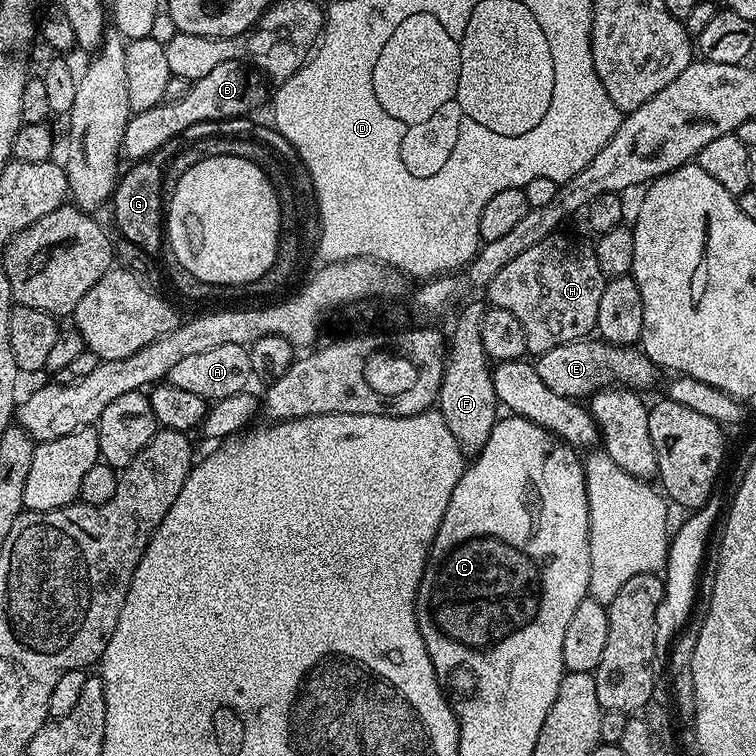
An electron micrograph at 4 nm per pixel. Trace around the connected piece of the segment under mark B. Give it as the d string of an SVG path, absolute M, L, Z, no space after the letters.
M227 60L214 66L210 74L189 83L183 98L165 100L163 104L150 110L129 115L128 125L124 131L123 155L127 159L129 156L129 161L132 162L143 160L144 157L161 151L165 147L163 144L170 143L175 136L183 137L185 130L198 122L231 122L237 118L247 117L246 114L251 108L258 107L263 100L265 103L266 92L264 96L260 80L262 81L261 73L245 66L239 60Z

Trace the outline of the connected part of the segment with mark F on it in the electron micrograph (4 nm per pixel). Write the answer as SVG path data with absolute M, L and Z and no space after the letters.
M481 304L466 305L464 313L457 318L452 333L447 333L444 381L438 397L438 411L446 422L446 430L454 434L454 442L458 442L460 451L468 458L479 456L498 419L498 401L494 394L490 358L482 346L480 320L484 317L486 308Z

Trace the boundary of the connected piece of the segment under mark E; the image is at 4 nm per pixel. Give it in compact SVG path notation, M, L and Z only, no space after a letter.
M585 338L554 346L554 350L546 350L546 354L535 357L534 363L538 378L542 378L548 389L554 390L554 394L573 398L588 398L602 388L616 385L633 390L645 390L644 388L655 382L658 375L656 365L639 347L607 344L599 338Z

